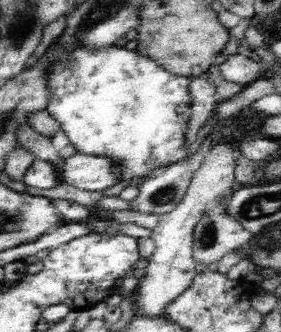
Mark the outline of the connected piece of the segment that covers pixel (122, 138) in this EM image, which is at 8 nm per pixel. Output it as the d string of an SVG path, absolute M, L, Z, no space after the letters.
M82 43L74 48L74 52L67 53L66 60L47 68L45 77L46 111L59 122L77 153L105 155L106 159L112 159L113 163L120 167L120 181L128 181L130 185L130 179L155 175L161 168L186 157L190 145L186 141L190 109L184 115L180 115L176 107L180 103L190 103L190 78L171 74L152 59L136 50L128 51L124 46L111 44L108 47L85 47Z

